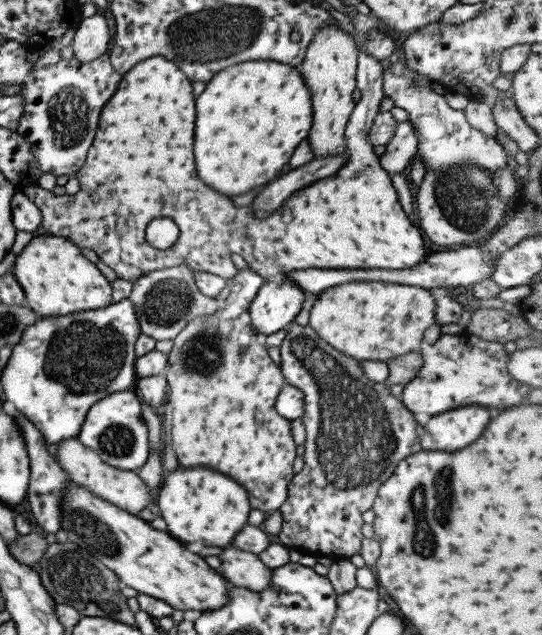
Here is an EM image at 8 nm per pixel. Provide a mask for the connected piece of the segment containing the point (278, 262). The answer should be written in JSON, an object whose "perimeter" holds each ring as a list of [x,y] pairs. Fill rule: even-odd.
{"perimeter":[[[353,32],[357,47],[356,88],[360,91],[359,103],[354,105],[344,129],[344,141],[348,159],[345,165],[331,177],[319,179],[303,189],[297,189],[283,201],[283,207],[291,207],[291,223],[281,225],[279,213],[265,219],[253,217],[252,205],[237,207],[228,195],[221,195],[199,183],[193,165],[193,123],[195,105],[189,79],[164,57],[151,57],[131,67],[117,91],[103,105],[99,115],[99,127],[95,141],[91,143],[85,162],[76,171],[79,191],[75,195],[50,195],[38,186],[27,186],[25,197],[39,209],[41,222],[39,233],[61,236],[71,240],[78,248],[87,247],[115,272],[118,279],[132,282],[140,275],[175,265],[186,265],[193,271],[206,271],[222,277],[232,278],[236,269],[231,254],[240,255],[246,267],[265,281],[275,274],[283,274],[307,267],[321,269],[407,269],[423,261],[423,239],[415,225],[409,223],[397,203],[395,189],[391,187],[390,176],[379,167],[377,155],[372,152],[368,133],[378,114],[377,106],[384,95],[382,92],[382,70],[385,64],[375,59],[365,48],[366,33]],[[156,218],[169,218],[179,230],[171,247],[155,249],[145,241],[144,231],[149,222]]]}

